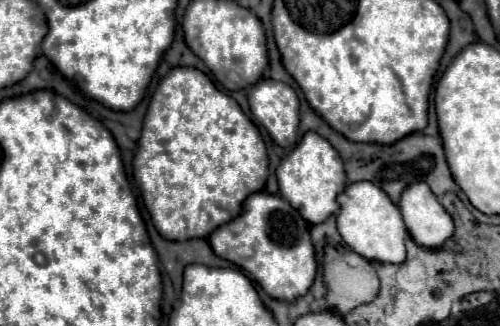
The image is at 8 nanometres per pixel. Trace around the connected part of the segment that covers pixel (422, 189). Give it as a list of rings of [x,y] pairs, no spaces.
[[[413,183],[403,191],[399,209],[409,235],[417,245],[437,249],[453,235],[453,219],[427,183]]]

